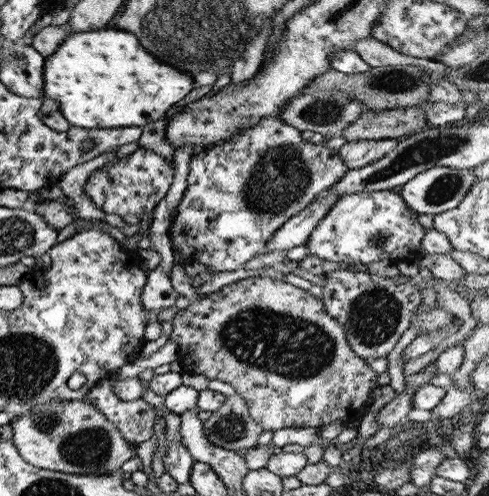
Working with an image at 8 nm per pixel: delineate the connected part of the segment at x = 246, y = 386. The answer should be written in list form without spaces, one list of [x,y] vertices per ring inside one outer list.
[[[242,274],[238,281],[223,286],[219,291],[209,293],[204,298],[189,303],[187,308],[180,309],[173,318],[173,331],[170,334],[170,342],[178,345],[179,362],[182,365],[182,372],[200,374],[206,378],[212,378],[228,383],[235,390],[235,393],[244,398],[249,406],[250,416],[263,428],[264,431],[271,430],[273,433],[280,428],[320,427],[330,424],[334,420],[340,420],[349,426],[357,426],[360,418],[368,412],[370,396],[373,388],[378,385],[376,378],[378,373],[370,368],[370,361],[360,358],[350,348],[342,325],[332,318],[325,310],[321,297],[316,298],[309,291],[298,288],[286,281],[276,281],[270,277],[255,277]]]

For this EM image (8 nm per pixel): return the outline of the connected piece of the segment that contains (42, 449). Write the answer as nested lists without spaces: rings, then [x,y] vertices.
[[[84,399],[46,401],[41,405],[33,406],[19,417],[11,418],[9,423],[13,430],[11,441],[16,445],[21,457],[38,468],[66,474],[103,475],[121,470],[121,466],[126,460],[136,456],[136,450],[129,447],[130,442],[120,434],[116,426],[101,413],[101,410]]]

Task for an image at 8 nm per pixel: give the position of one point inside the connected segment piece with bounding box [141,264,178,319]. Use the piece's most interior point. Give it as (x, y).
(158, 294)

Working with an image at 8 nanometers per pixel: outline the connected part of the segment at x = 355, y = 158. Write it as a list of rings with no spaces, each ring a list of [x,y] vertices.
[[[398,139],[347,141],[337,152],[350,171],[369,166],[386,157],[386,154],[394,151],[398,142]]]

